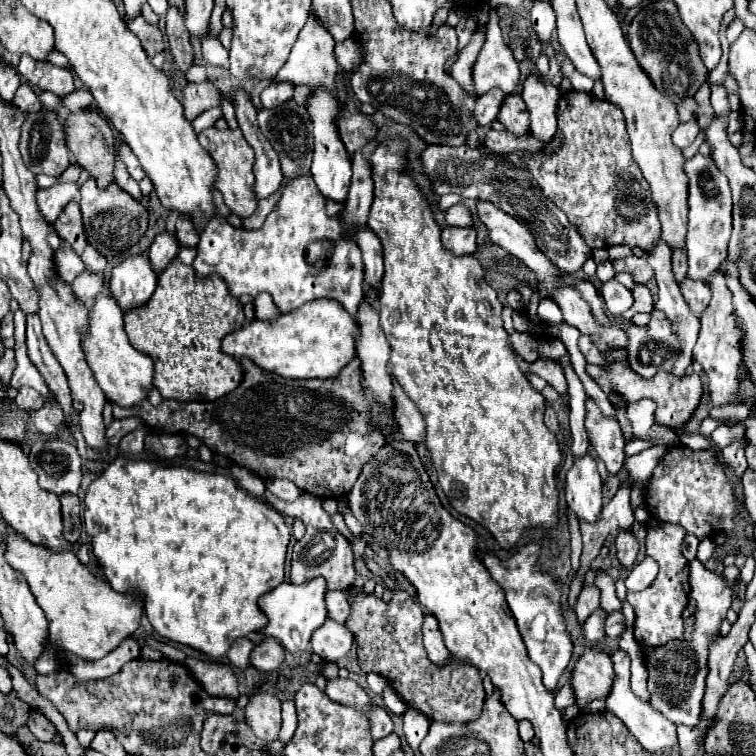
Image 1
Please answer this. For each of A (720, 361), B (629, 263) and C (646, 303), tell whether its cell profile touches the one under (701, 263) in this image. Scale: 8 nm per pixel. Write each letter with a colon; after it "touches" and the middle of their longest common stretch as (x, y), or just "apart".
A: touches (710, 272)
B: apart
C: apart

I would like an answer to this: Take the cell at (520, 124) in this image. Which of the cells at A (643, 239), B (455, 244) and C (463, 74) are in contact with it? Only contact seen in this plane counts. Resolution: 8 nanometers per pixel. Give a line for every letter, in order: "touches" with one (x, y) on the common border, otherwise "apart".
A: touches (518, 135)
B: apart
C: apart

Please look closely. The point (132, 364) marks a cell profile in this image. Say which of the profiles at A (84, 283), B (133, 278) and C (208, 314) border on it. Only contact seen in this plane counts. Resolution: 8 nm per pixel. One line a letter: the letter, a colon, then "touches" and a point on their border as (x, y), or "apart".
A: touches (95, 298)
B: touches (117, 303)
C: touches (139, 350)

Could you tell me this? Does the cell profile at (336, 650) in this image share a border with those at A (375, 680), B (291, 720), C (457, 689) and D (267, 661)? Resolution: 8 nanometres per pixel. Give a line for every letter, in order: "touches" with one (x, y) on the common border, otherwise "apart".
A: apart
B: apart
C: touches (352, 633)
D: apart

